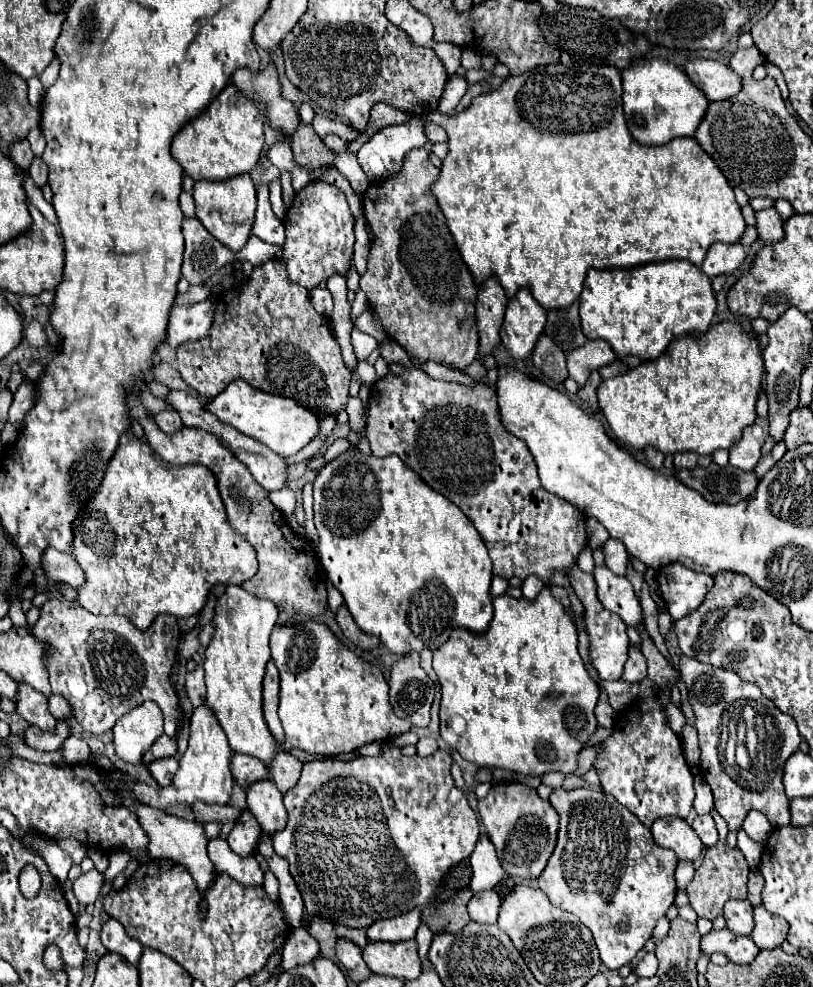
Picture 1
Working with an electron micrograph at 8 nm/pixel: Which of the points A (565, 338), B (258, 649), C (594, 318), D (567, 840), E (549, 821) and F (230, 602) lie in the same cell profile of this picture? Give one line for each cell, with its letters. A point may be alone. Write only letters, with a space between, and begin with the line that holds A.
A
B F
C
D
E

